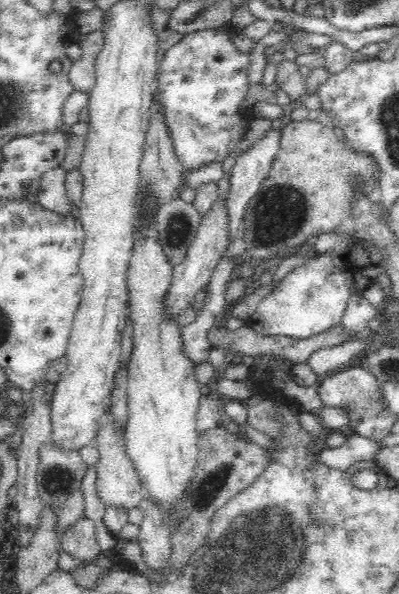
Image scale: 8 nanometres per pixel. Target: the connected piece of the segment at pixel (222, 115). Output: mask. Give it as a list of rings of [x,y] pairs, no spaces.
[[[202,30],[189,33],[168,48],[157,70],[160,78],[156,91],[164,103],[166,123],[182,171],[223,162],[248,130],[238,111],[249,89],[246,84],[248,53],[238,50],[224,30]]]

